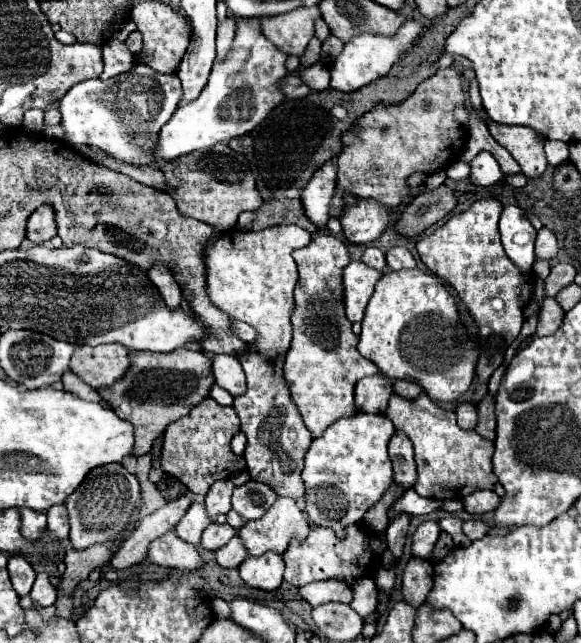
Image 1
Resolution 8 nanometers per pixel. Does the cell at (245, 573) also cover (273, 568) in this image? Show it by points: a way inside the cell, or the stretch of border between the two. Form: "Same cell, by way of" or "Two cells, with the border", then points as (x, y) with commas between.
Same cell, by way of (259, 566)

